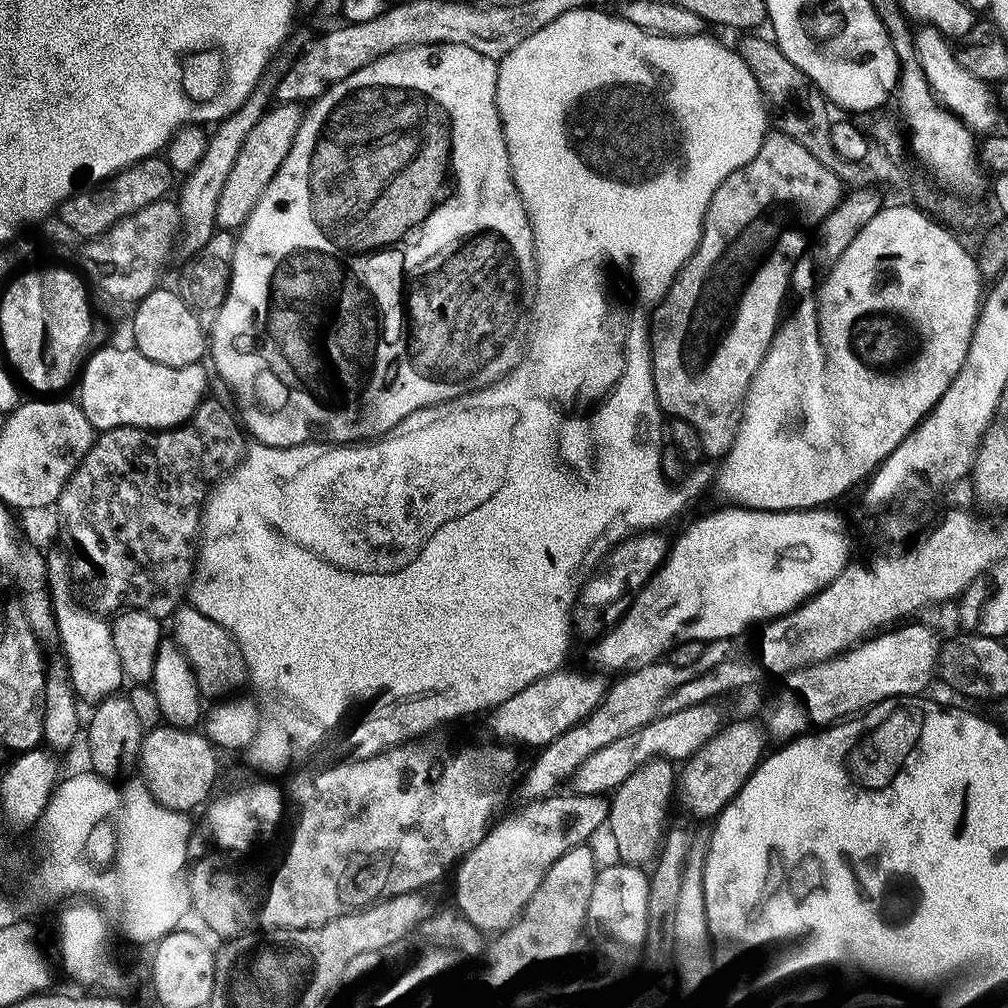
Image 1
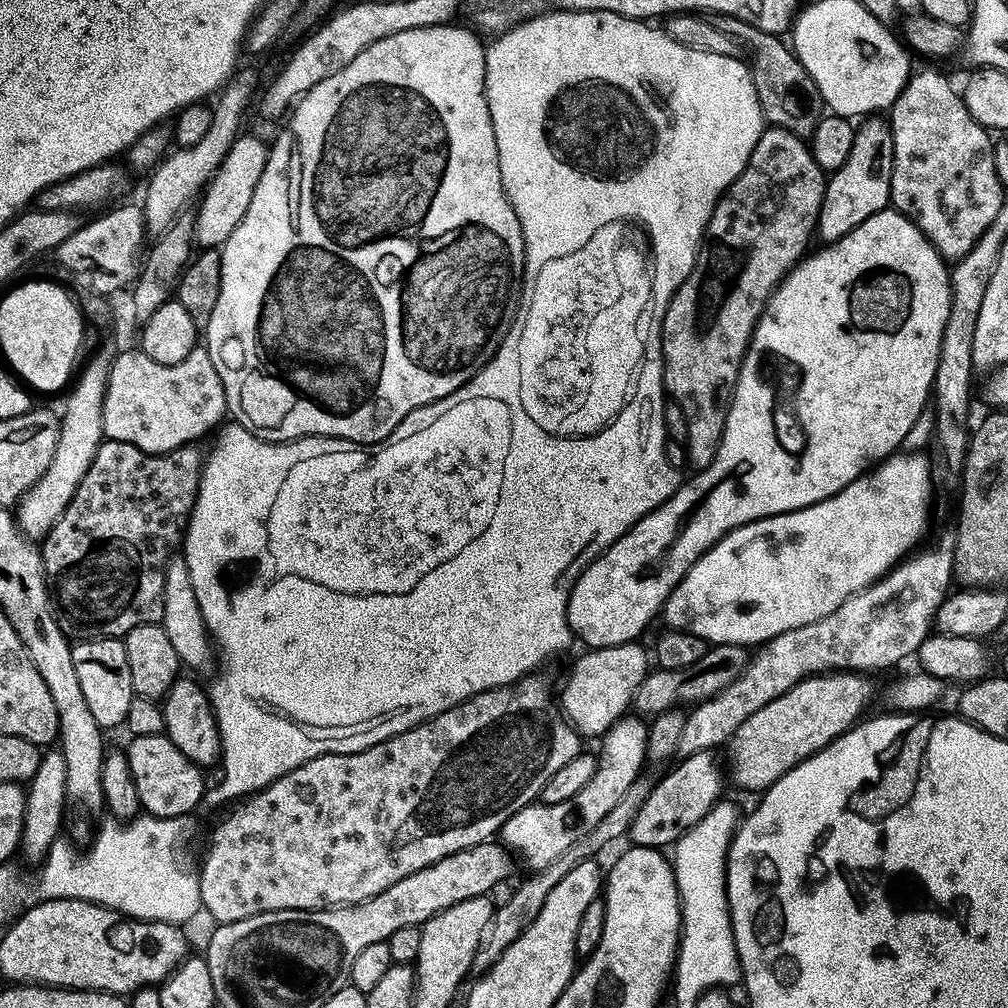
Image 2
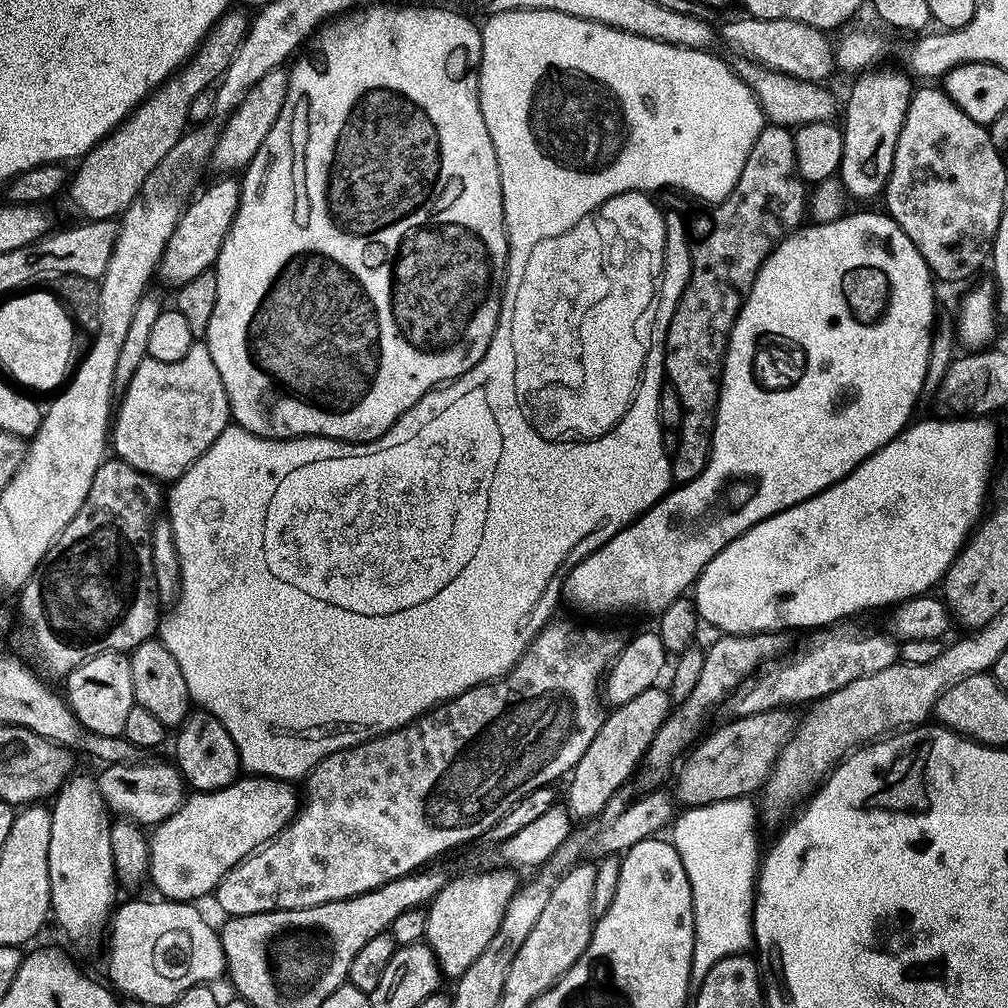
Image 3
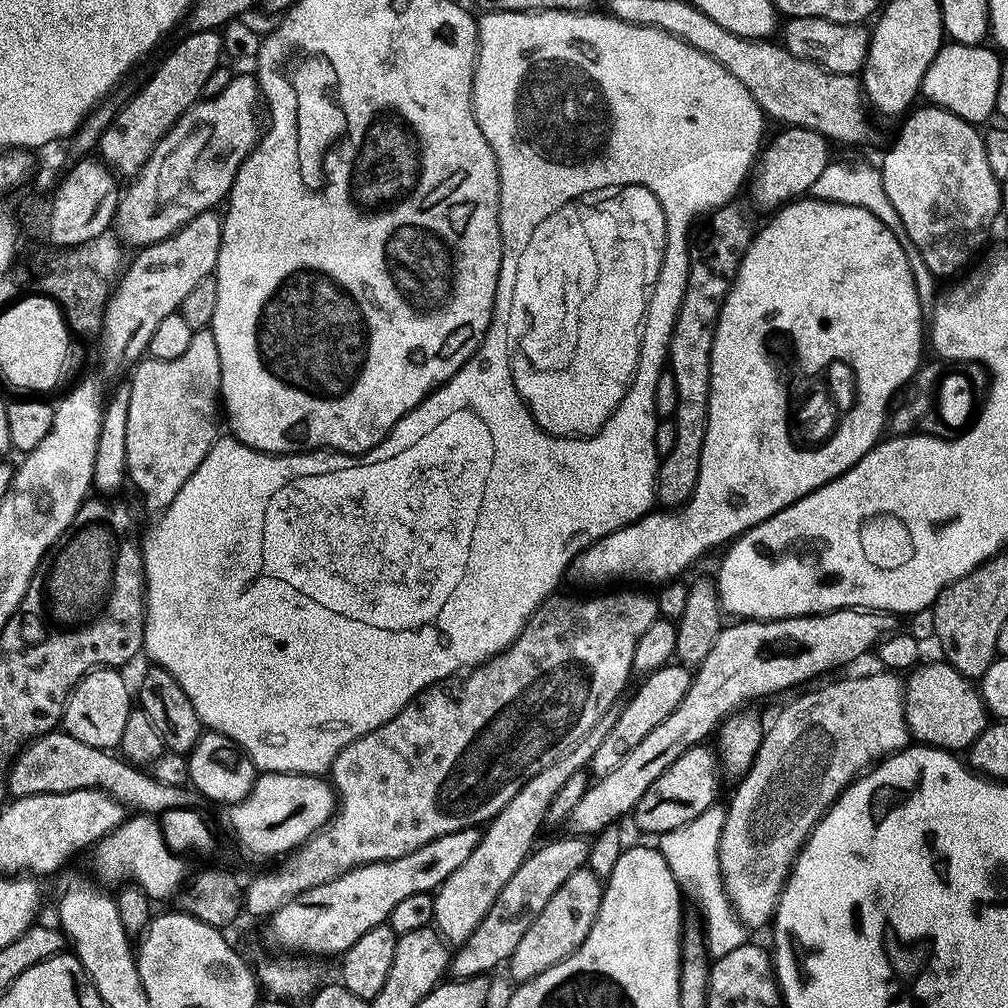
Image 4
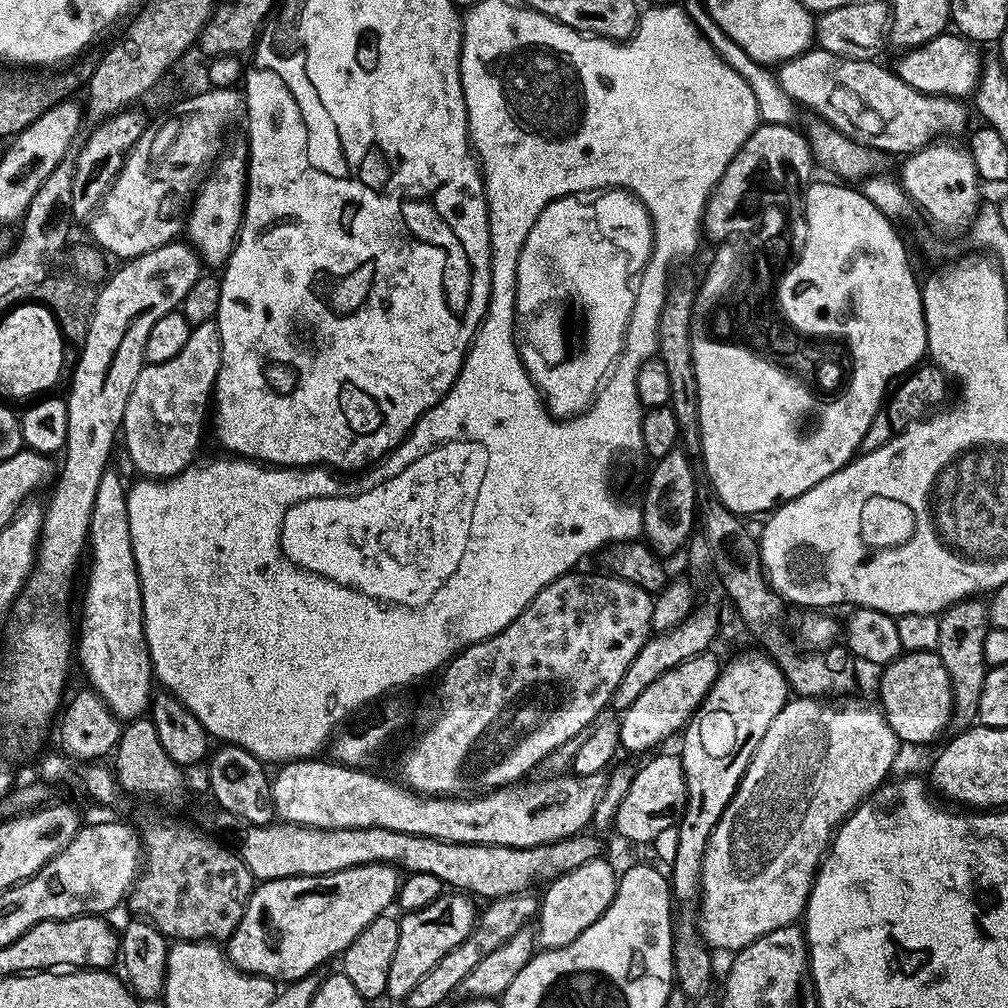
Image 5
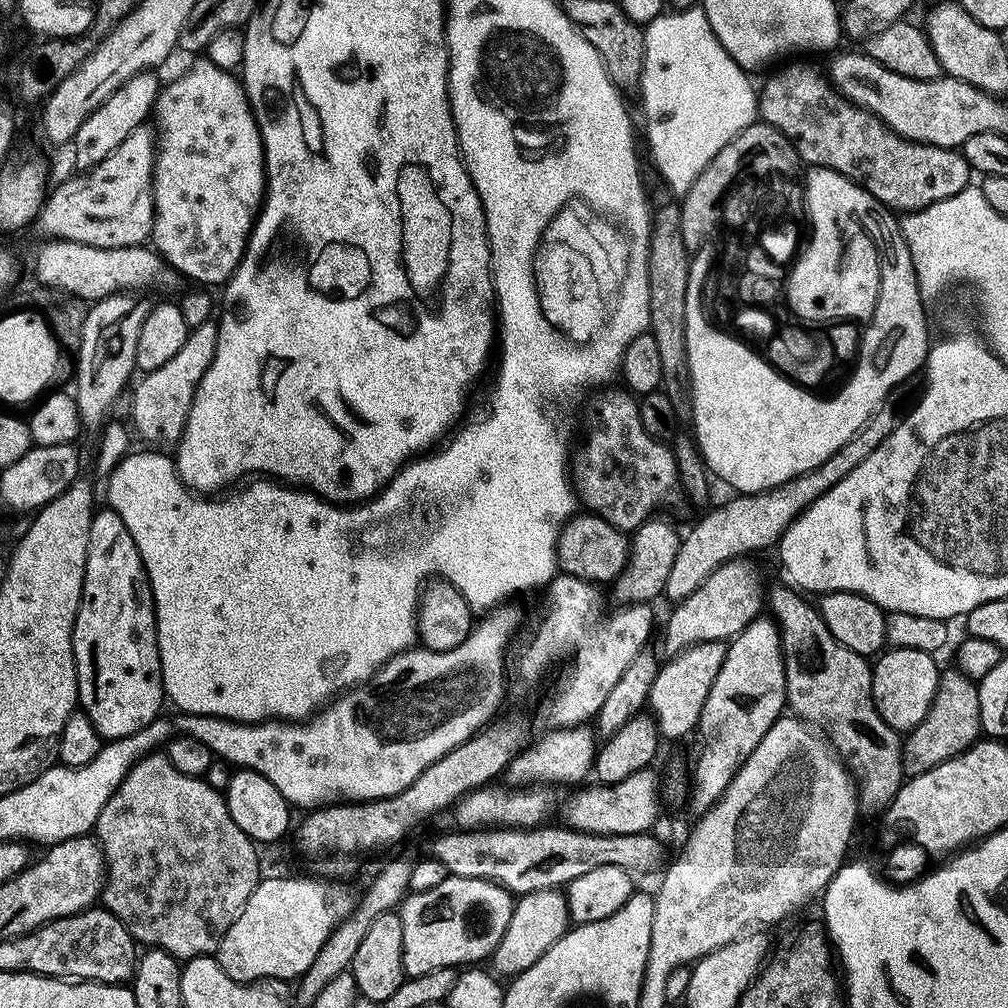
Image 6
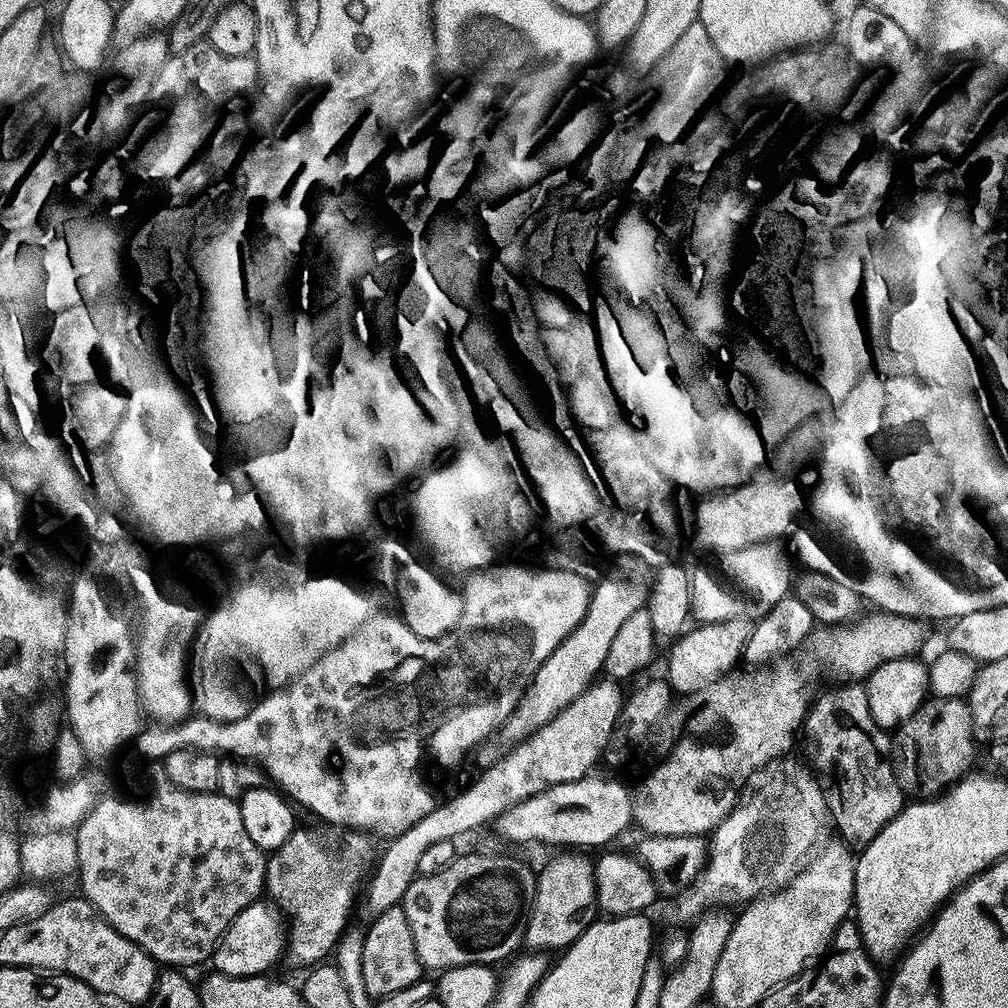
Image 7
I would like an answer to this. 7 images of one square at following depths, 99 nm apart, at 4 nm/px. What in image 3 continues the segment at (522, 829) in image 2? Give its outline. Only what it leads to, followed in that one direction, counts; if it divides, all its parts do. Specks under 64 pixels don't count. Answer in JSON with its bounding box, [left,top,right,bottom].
[566,686,673,821]

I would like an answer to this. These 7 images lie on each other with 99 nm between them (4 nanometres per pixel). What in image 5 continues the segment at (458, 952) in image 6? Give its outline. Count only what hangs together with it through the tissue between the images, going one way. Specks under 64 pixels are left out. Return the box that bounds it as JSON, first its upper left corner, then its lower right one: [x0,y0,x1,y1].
[386,894,478,1000]

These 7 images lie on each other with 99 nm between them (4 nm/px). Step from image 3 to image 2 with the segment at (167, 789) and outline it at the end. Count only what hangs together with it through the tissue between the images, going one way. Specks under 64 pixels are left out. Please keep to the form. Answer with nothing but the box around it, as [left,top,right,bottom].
[126,736,204,819]

